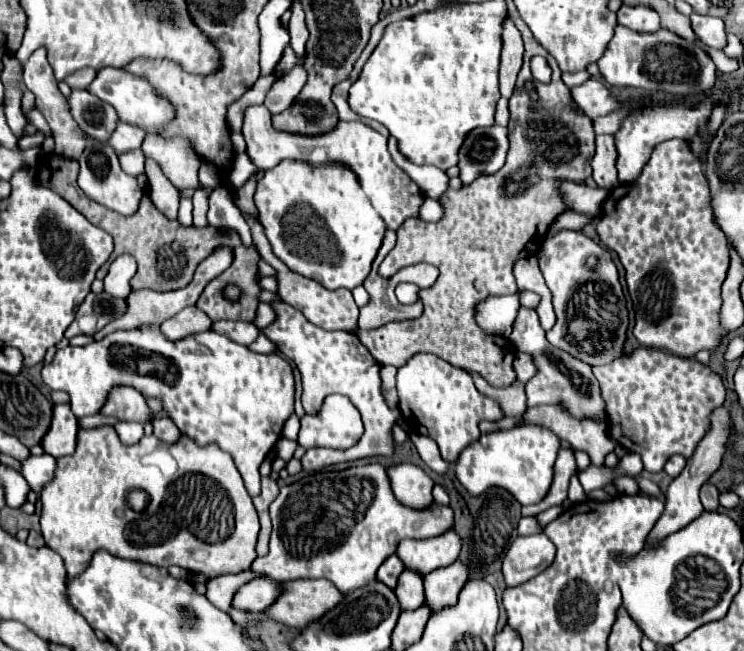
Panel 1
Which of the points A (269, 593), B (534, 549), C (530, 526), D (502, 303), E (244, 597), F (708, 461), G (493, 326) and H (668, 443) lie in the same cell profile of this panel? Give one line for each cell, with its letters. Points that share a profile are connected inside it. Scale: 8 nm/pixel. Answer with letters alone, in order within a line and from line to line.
A E
B
C
D G
F
H

